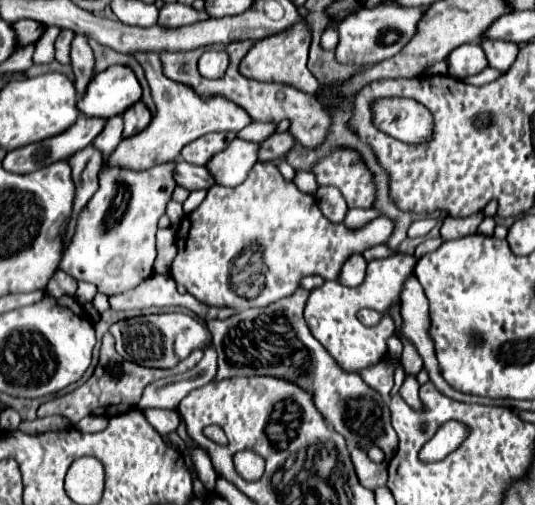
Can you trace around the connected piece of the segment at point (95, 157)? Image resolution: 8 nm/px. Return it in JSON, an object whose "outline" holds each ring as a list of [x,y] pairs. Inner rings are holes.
{"outline":[[[86,147],[78,153],[74,153],[68,159],[68,163],[72,167],[72,179],[76,185],[76,199],[74,199],[74,221],[70,221],[70,227],[66,233],[66,243],[70,241],[70,237],[74,233],[74,223],[76,223],[78,211],[88,203],[88,199],[98,189],[98,171],[100,171],[104,159],[102,159],[100,151],[94,151],[94,147]]]}

